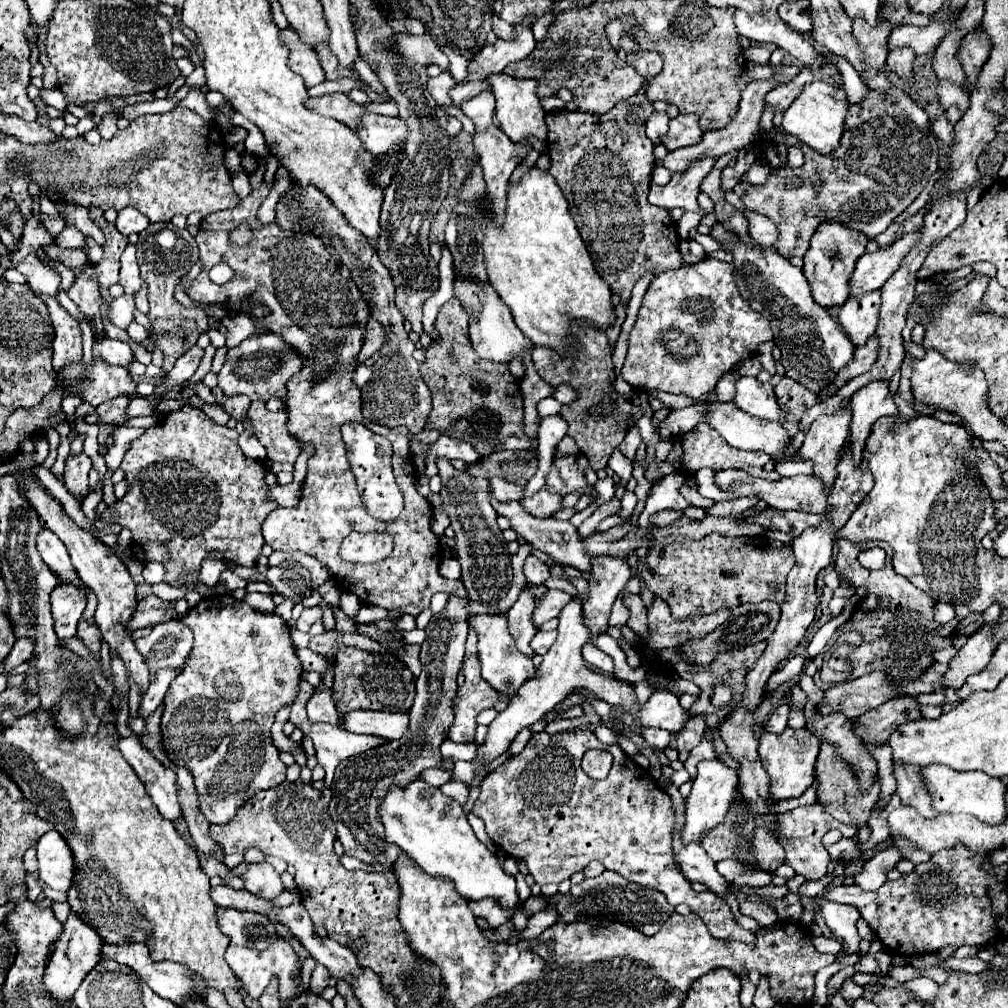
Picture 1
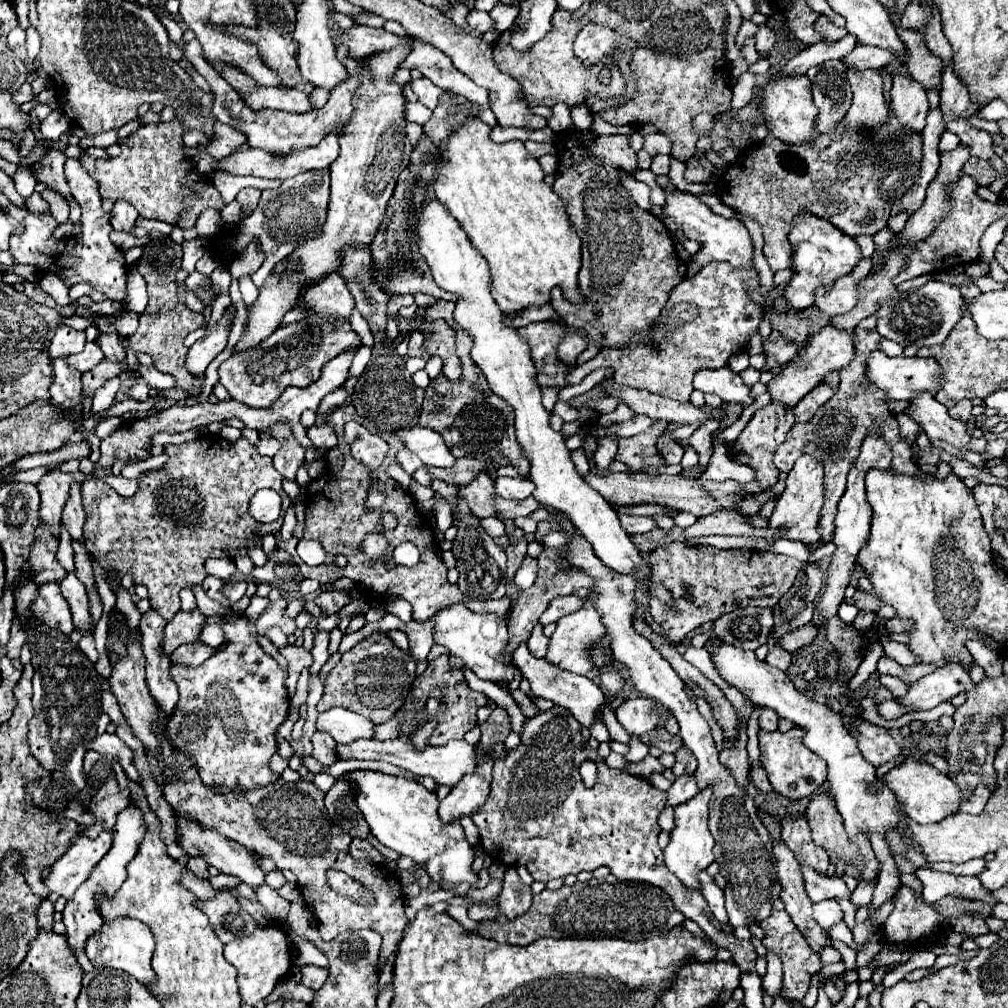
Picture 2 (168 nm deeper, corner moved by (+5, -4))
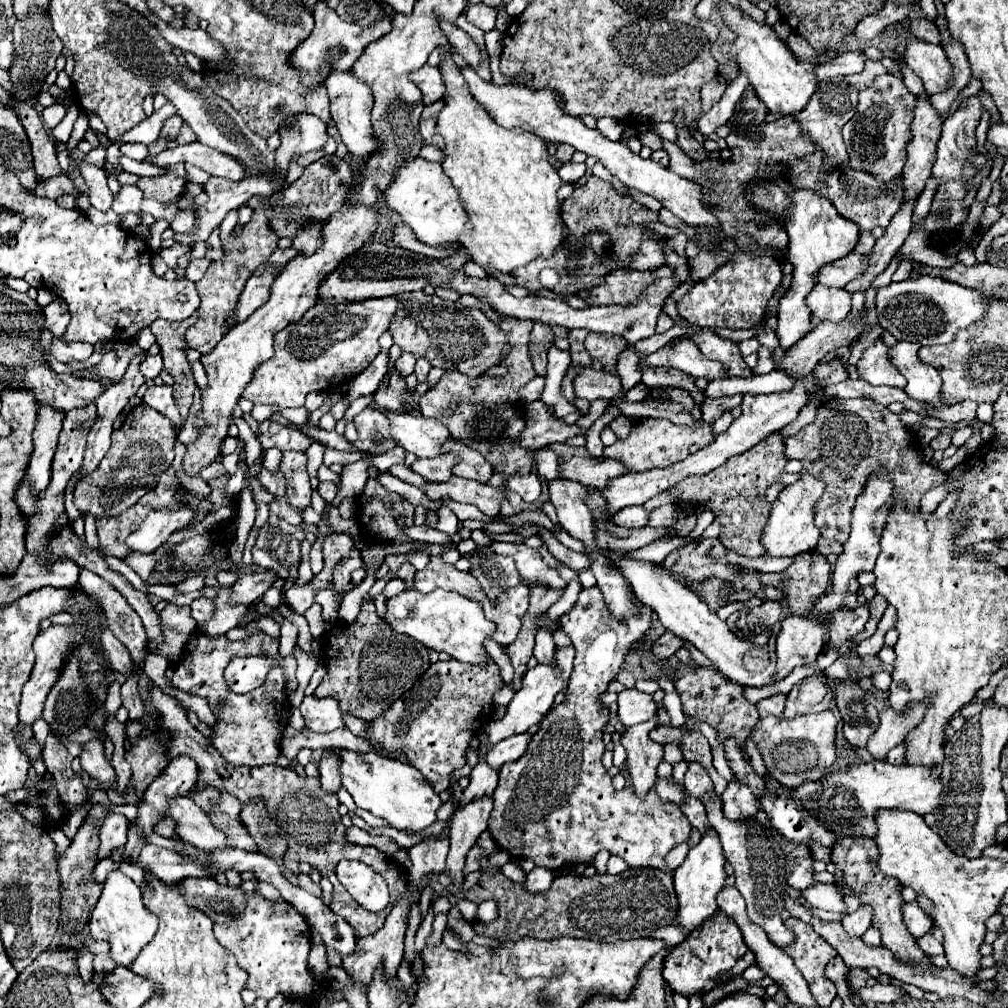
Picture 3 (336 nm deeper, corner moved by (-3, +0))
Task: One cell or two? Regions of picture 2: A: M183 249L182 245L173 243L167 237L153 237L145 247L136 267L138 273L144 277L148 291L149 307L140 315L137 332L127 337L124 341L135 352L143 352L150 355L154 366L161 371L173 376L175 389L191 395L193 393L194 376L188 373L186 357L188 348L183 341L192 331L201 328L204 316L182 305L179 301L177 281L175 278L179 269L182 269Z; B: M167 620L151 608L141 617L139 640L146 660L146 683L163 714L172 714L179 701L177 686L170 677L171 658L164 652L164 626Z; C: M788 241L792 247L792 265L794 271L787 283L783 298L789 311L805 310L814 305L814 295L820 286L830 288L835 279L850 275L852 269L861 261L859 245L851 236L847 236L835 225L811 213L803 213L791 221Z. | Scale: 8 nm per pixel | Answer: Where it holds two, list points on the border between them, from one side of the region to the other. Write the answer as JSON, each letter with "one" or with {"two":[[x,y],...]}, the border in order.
{"A":"one","B":"one","C":"one"}

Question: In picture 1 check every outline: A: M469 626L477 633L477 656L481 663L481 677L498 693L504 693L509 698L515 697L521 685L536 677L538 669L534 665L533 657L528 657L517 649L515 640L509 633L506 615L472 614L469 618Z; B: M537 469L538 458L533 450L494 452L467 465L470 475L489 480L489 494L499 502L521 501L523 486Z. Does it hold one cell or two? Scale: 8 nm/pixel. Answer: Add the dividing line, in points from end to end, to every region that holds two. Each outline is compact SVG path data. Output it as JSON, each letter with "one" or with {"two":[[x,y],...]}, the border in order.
{"A":"one","B":{"two":[[488,479],[491,476],[499,476],[522,486]]}}

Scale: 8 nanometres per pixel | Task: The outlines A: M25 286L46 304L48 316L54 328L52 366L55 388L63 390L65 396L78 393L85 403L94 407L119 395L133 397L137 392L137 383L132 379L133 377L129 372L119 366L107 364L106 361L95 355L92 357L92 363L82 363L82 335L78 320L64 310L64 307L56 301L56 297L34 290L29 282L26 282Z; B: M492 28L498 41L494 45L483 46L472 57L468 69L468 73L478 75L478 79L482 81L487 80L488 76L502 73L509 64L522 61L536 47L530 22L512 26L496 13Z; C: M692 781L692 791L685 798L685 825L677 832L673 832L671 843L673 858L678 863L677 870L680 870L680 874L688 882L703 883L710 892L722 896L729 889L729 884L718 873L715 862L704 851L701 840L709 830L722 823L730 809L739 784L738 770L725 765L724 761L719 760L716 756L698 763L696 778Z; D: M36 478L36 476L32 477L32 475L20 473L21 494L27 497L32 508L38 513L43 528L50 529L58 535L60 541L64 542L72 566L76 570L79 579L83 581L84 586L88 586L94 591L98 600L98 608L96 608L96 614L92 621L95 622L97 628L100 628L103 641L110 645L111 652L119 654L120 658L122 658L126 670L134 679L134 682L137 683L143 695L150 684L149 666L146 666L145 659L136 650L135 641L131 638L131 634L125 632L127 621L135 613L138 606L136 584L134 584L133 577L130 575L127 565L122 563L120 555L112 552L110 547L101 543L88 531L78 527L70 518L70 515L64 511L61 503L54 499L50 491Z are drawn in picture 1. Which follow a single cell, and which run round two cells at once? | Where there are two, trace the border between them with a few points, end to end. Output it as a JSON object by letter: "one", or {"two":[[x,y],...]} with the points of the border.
{"A":{"two":[[80,360],[75,363],[68,363],[54,371]]},"B":{"two":[[514,26],[515,36],[511,40],[498,39]]},"C":{"two":[[683,828],[680,839],[684,843],[695,841],[700,844]]},"D":"one"}

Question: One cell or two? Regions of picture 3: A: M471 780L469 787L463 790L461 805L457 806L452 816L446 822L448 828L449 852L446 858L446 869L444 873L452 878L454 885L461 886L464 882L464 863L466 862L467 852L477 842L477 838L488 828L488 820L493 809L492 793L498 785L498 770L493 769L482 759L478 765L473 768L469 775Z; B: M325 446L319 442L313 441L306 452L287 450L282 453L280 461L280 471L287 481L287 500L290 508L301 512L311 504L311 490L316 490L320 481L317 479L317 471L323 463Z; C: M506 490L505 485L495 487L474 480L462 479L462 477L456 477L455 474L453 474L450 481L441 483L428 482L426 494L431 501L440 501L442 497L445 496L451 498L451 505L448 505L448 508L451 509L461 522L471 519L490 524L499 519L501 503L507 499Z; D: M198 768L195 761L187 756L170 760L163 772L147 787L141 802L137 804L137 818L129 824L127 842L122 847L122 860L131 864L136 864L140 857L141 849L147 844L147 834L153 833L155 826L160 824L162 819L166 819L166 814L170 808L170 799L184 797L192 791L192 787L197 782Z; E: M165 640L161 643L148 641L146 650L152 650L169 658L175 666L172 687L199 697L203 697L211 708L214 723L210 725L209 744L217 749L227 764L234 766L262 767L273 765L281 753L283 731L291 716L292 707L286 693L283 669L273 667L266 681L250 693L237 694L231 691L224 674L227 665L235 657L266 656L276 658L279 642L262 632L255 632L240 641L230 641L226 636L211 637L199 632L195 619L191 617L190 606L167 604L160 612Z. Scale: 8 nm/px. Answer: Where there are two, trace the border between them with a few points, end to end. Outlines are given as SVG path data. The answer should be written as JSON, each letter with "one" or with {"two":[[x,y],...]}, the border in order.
{"A":{"two":[[491,795],[482,794],[475,796],[461,804]]},"B":{"two":[[306,452],[306,471],[309,477],[308,483],[312,489]]},"C":{"two":[[451,500],[473,504],[482,512],[496,519]]},"D":"one","E":{"two":[[196,629],[184,645],[178,660],[173,664]]}}

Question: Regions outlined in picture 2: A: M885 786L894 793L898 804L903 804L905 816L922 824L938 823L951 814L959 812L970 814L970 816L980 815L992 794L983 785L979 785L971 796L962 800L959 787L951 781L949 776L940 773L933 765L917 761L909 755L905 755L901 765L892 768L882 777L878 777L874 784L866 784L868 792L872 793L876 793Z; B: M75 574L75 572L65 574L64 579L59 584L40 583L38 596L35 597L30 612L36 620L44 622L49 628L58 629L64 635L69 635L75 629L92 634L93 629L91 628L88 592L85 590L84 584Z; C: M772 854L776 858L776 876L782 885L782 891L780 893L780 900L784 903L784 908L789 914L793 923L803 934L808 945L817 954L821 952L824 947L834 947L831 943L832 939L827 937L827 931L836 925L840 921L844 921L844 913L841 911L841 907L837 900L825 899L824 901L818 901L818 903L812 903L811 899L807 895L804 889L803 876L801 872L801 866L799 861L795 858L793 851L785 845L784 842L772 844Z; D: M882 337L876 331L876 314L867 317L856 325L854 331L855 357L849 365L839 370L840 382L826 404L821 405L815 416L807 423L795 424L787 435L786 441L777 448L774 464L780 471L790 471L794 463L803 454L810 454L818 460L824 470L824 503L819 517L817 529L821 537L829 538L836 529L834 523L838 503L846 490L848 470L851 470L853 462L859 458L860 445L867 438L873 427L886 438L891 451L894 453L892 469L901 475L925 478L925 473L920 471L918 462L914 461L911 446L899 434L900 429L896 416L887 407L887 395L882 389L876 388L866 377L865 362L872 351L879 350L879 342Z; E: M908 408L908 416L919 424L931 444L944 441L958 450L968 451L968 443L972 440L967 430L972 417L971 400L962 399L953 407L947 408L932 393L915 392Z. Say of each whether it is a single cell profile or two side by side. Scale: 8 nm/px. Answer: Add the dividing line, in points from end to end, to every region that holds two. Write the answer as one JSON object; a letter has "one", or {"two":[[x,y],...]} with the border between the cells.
{"A":"one","B":{"two":[[58,584],[60,592],[69,606],[71,620],[76,628]]},"C":{"two":[[813,903],[811,908],[814,920],[827,930]]},"D":"one","E":{"two":[[948,408],[947,411],[952,417],[962,420],[967,424]]}}

